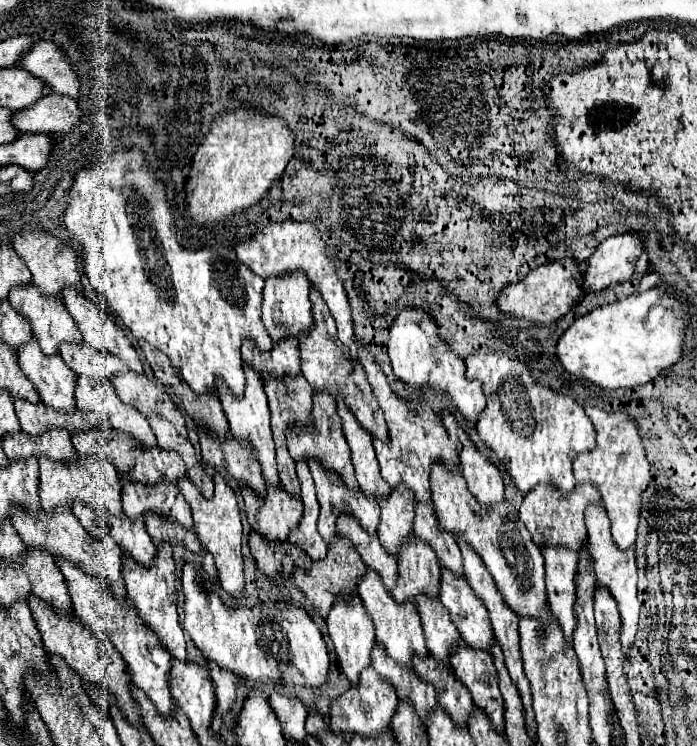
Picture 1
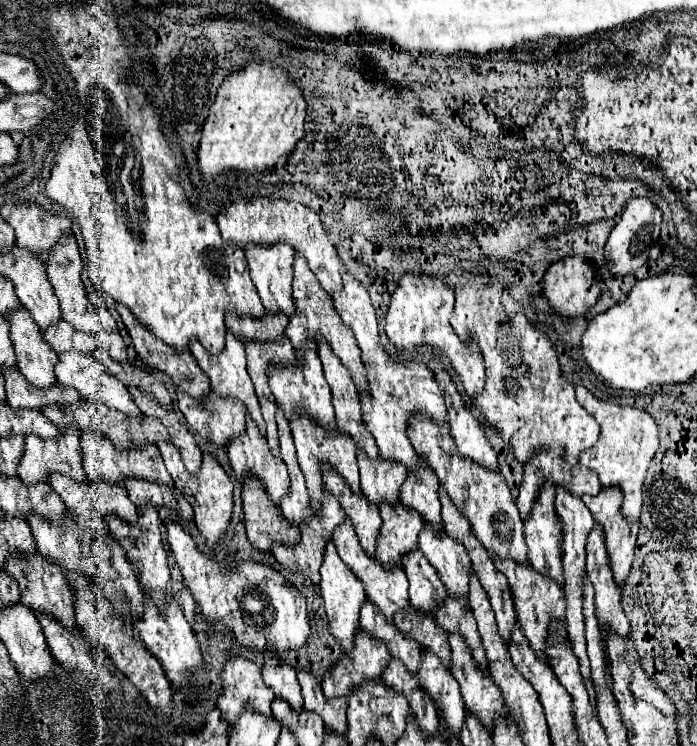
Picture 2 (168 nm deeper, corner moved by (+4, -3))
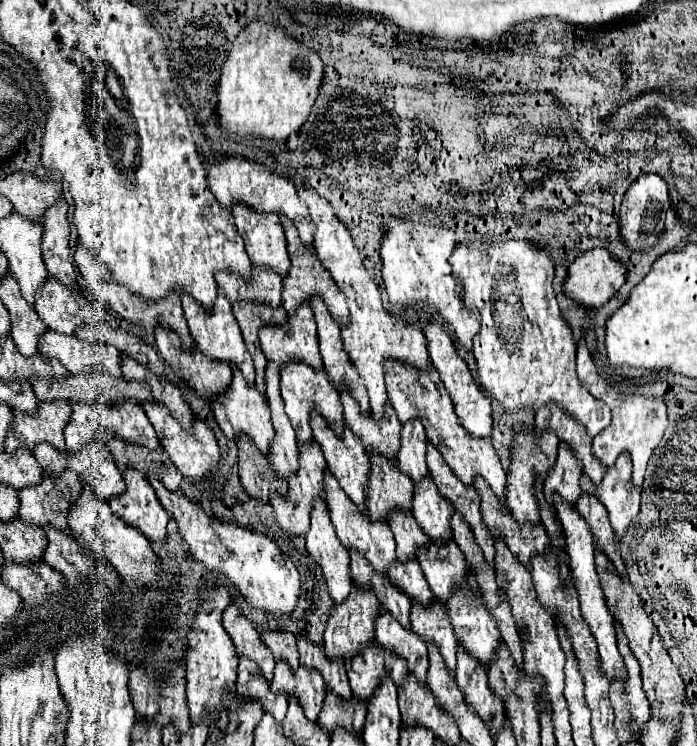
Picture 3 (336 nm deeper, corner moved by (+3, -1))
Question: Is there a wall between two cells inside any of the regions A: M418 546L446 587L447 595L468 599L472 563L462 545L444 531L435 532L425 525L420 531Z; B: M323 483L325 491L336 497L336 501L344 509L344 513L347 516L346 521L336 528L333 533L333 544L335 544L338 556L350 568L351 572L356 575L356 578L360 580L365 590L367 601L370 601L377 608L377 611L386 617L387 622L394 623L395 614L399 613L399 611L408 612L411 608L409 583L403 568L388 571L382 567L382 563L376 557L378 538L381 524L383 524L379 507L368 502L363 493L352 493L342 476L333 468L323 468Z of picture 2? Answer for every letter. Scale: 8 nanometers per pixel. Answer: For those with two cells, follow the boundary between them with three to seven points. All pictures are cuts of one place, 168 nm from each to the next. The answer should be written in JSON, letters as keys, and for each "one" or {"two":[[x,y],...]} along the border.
{"A":"one","B":{"two":[[346,517],[353,527],[360,547],[370,557],[376,559]]}}

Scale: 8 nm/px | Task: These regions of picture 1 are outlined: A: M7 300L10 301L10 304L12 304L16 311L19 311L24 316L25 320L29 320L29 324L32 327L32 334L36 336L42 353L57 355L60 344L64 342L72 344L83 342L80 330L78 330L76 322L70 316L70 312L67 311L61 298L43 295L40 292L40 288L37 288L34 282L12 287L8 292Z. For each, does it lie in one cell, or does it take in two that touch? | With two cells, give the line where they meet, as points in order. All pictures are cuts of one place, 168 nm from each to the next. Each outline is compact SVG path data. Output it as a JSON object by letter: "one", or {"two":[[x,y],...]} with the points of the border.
{"A":"one"}

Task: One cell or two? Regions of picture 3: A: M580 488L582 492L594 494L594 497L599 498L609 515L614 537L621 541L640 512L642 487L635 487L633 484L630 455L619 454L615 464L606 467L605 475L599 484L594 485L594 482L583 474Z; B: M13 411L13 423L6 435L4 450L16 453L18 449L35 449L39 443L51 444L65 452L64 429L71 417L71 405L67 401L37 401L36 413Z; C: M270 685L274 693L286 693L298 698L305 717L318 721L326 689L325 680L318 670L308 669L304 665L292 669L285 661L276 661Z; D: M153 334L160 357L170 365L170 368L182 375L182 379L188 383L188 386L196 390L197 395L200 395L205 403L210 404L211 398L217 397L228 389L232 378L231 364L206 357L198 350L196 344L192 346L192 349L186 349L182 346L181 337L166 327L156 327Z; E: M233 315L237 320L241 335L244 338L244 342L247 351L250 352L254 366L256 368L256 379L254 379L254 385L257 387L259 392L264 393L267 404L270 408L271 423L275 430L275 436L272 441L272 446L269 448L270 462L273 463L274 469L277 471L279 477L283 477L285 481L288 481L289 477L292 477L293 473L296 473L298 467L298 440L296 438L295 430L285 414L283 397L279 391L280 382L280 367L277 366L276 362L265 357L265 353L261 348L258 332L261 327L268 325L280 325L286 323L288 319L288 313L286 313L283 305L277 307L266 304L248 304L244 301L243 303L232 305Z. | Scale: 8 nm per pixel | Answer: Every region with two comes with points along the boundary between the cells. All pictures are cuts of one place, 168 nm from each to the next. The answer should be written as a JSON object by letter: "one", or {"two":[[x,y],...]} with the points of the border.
{"A":"one","B":"one","C":"one","D":"one","E":{"two":[[268,359],[265,363],[263,376],[264,393]]}}

